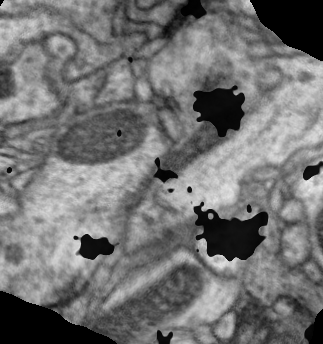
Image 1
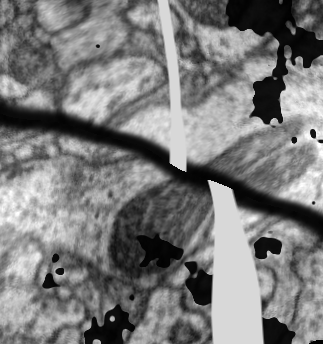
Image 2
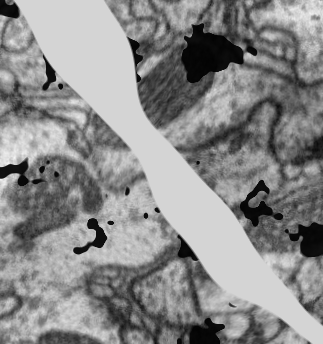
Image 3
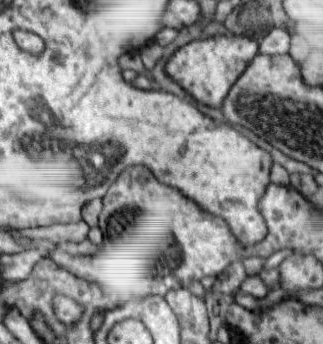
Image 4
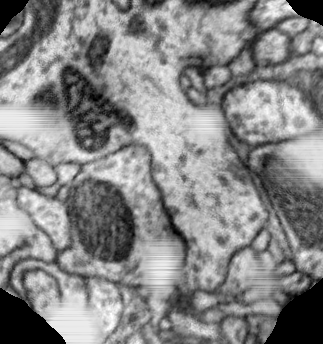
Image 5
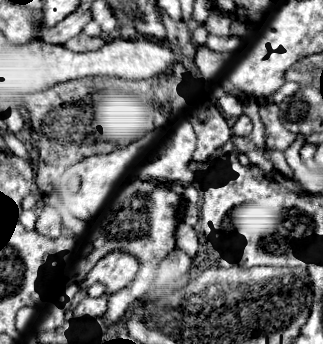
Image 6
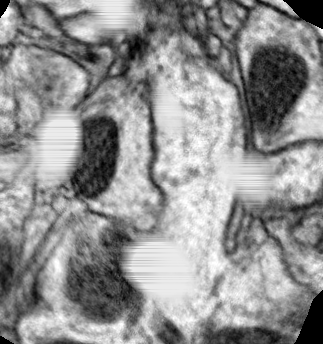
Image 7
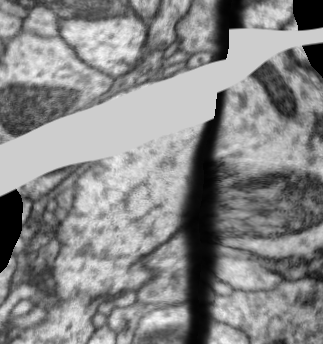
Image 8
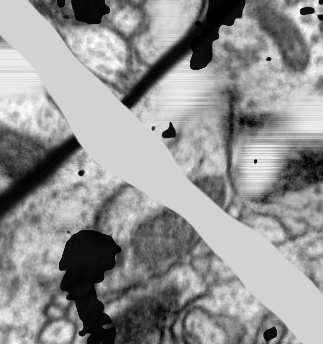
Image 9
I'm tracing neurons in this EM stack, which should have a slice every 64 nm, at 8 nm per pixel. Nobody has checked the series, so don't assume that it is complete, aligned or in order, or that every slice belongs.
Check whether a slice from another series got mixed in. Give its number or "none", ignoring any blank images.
6

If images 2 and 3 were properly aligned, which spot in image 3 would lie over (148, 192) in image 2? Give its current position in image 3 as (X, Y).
(182, 113)

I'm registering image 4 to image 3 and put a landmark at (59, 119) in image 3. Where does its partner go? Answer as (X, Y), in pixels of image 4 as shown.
(73, 229)

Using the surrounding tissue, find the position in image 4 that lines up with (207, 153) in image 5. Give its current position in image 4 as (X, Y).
(193, 132)

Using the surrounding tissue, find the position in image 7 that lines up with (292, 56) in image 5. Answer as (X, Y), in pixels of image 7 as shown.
(319, 219)

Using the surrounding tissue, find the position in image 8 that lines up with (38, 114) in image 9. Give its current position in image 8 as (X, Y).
(54, 67)

